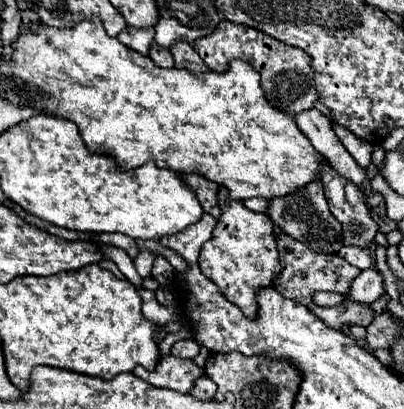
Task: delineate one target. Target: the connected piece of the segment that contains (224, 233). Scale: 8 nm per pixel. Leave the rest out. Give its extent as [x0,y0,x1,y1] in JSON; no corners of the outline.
[200,188,280,318]

